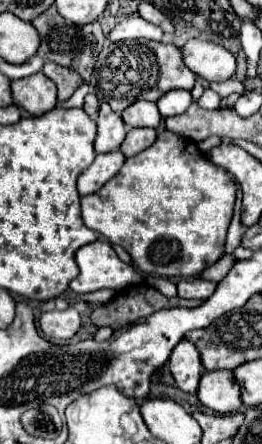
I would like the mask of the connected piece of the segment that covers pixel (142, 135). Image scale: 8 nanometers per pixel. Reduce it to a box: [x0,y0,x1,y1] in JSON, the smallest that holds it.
[120,128,156,156]

